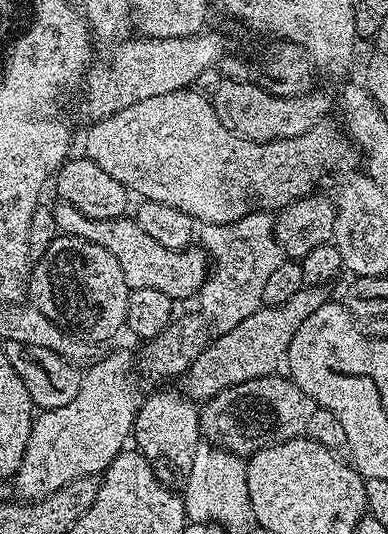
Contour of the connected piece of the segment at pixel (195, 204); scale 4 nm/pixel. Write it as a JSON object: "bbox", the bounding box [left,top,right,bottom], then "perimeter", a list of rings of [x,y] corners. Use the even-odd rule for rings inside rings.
{"bbox":[85,89,347,224],"perimeter":[[[185,89],[170,93],[161,93],[156,97],[148,97],[138,104],[129,105],[126,109],[120,109],[119,112],[112,113],[103,119],[95,119],[89,124],[91,126],[86,131],[86,151],[85,158],[90,159],[96,165],[100,165],[100,169],[104,169],[104,173],[116,177],[116,181],[120,181],[120,185],[126,187],[127,192],[134,191],[143,200],[151,199],[152,201],[160,201],[164,205],[172,205],[176,209],[180,209],[184,213],[188,213],[199,224],[207,223],[231,223],[244,215],[250,215],[254,211],[264,211],[267,213],[277,213],[283,207],[287,207],[293,203],[295,199],[305,199],[311,194],[310,191],[318,183],[318,178],[325,173],[326,167],[338,167],[346,159],[346,143],[347,140],[334,127],[326,127],[327,125],[319,125],[311,131],[305,131],[303,135],[297,135],[291,139],[245,139],[236,133],[232,133],[227,127],[221,123],[214,112],[214,104],[203,92],[197,89]]]}

